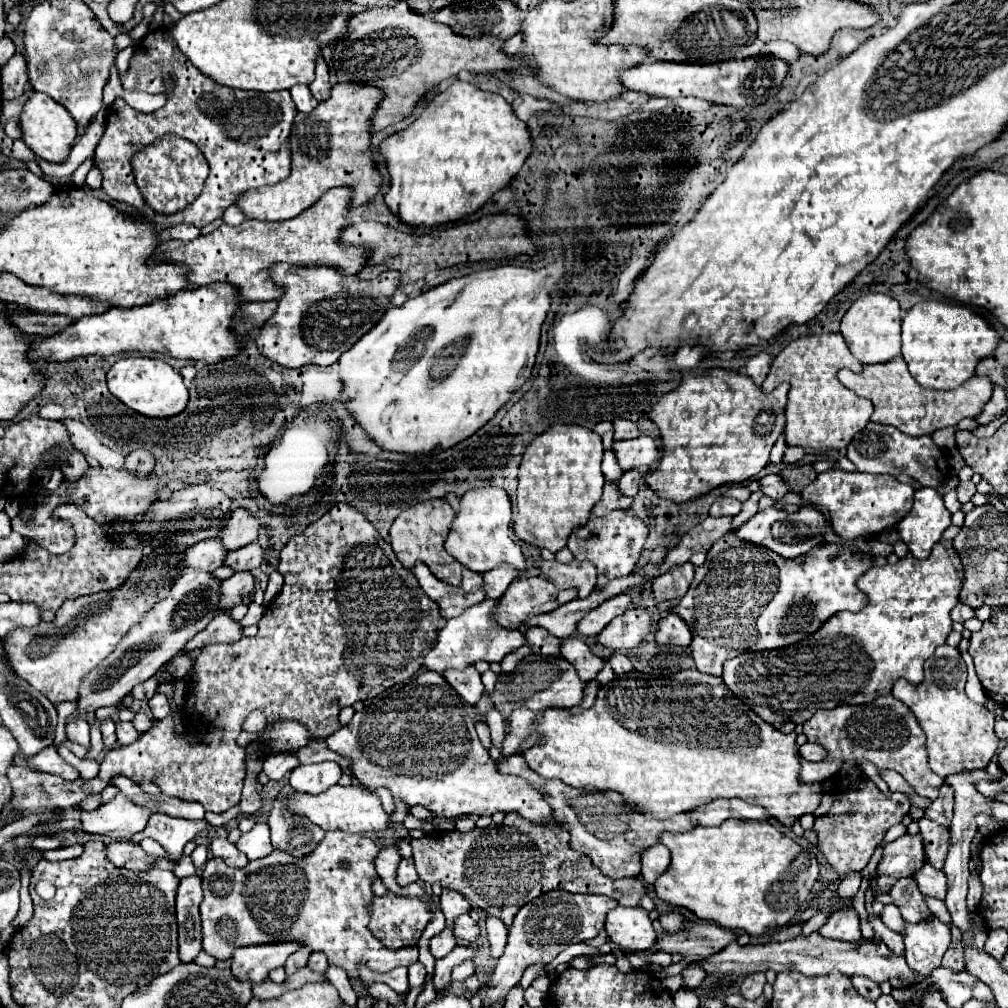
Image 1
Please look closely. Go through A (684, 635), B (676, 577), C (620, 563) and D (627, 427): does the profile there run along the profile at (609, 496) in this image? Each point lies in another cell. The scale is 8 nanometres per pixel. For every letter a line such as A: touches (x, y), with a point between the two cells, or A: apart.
A: apart
B: apart
C: touches (611, 512)
D: apart

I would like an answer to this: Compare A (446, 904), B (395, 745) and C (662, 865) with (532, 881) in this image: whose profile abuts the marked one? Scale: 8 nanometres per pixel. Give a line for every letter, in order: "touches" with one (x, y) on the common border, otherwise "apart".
A: touches (462, 894)
B: touches (534, 823)
C: touches (643, 881)

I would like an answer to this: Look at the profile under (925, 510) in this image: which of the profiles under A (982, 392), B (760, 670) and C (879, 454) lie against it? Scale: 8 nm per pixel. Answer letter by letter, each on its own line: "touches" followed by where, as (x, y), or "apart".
A: apart
B: touches (927, 556)
C: touches (930, 486)

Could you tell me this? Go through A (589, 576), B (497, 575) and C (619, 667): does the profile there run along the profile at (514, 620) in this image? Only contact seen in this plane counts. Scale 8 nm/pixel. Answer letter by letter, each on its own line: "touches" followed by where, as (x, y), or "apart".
A: touches (559, 587)
B: touches (509, 584)
C: apart

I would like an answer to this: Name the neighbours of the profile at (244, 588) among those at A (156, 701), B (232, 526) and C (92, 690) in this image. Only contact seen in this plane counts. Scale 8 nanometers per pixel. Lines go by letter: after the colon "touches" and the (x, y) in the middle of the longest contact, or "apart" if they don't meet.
A: apart
B: apart
C: touches (219, 595)

